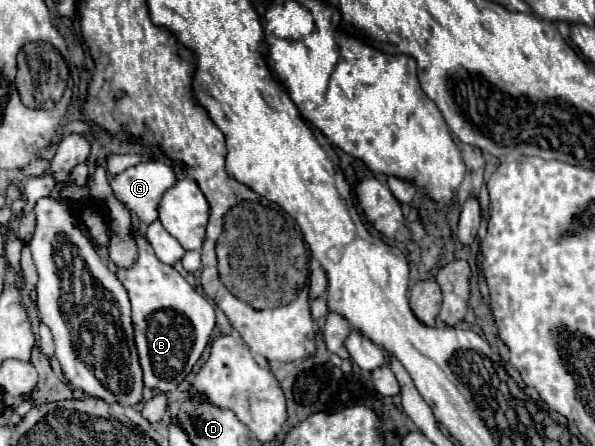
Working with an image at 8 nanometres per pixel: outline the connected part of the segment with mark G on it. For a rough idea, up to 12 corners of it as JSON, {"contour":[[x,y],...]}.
{"contour":[[139,163],[109,181],[113,195],[147,225],[175,173]]}

